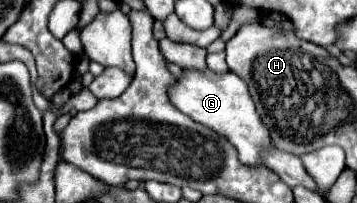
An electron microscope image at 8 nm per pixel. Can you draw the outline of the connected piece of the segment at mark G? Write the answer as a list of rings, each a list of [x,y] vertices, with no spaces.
[[[209,69],[205,71],[185,71],[181,79],[173,85],[171,93],[171,103],[187,113],[191,119],[197,123],[213,129],[215,133],[223,135],[231,145],[239,151],[239,161],[249,167],[259,167],[263,165],[263,157],[271,145],[271,133],[267,133],[267,127],[263,127],[261,117],[255,111],[255,103],[251,101],[251,95],[247,91],[247,85],[241,77],[235,73],[213,73]]]

